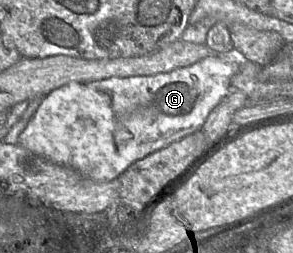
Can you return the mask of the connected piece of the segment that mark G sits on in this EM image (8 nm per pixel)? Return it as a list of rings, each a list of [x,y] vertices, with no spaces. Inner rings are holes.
[[[235,50],[229,53],[215,53],[215,55],[206,57],[190,66],[174,69],[166,73],[158,73],[150,76],[134,77],[111,77],[93,82],[71,82],[51,91],[43,100],[33,118],[28,123],[25,130],[19,137],[19,144],[32,151],[34,154],[42,156],[56,164],[70,167],[82,176],[92,179],[96,182],[109,182],[118,178],[135,161],[146,157],[147,155],[168,146],[169,144],[201,130],[203,124],[211,111],[227,95],[230,88],[232,76],[239,71],[239,61],[246,60]]]

